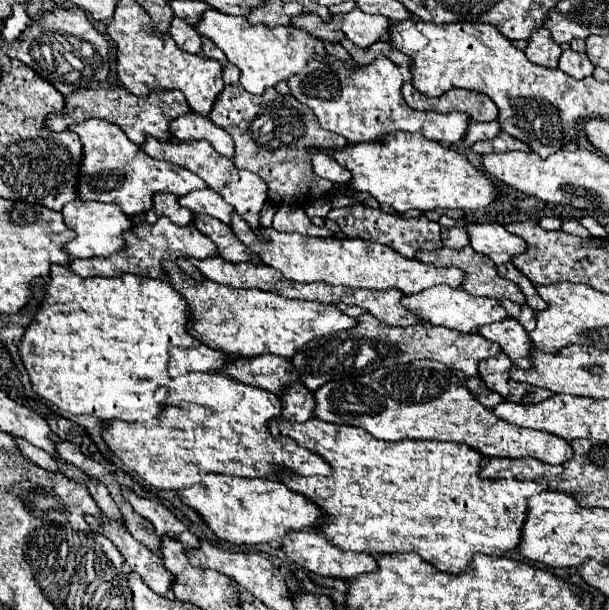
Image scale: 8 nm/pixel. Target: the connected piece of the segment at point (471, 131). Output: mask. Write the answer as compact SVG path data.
M494 120L494 122L472 122L470 126L468 126L468 130L466 130L466 136L464 136L464 140L462 140L462 144L468 148L468 146L472 146L474 142L478 142L478 140L488 140L488 138L494 138L496 134L500 132L500 124Z

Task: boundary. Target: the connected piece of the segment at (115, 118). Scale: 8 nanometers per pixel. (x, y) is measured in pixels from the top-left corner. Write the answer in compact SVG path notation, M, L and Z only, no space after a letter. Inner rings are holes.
M80 88L72 94L68 94L64 100L66 100L66 106L62 112L46 116L46 128L52 128L52 132L62 132L70 124L84 122L90 118L102 118L102 120L108 120L108 122L120 126L122 132L134 144L142 144L146 134L150 134L158 140L168 140L170 138L168 124L174 118L190 112L190 106L184 100L184 94L180 90L160 90L160 88L156 92L152 92L150 96L134 96L124 88Z

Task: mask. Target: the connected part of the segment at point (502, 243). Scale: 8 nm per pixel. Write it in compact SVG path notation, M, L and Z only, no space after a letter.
M468 224L466 230L470 246L480 254L490 256L494 264L504 264L514 254L522 254L526 250L524 240L506 232L502 224Z

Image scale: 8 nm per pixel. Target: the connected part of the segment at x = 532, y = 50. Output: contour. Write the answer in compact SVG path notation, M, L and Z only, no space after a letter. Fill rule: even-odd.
M538 28L538 32L534 32L534 36L530 36L524 54L530 62L534 62L538 66L556 68L562 48L558 44L554 44L554 40L550 38L550 32L546 32L546 28Z

